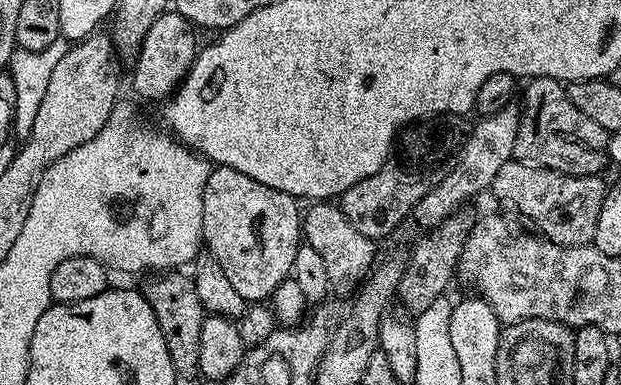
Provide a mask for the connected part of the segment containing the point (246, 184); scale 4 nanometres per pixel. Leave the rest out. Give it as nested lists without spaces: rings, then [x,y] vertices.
[[[215,165],[211,169],[202,189],[200,217],[202,219],[202,241],[209,257],[216,259],[220,268],[228,275],[228,281],[236,287],[236,292],[244,296],[247,303],[258,304],[269,299],[281,282],[291,277],[298,247],[303,245],[303,215],[298,214],[299,199],[291,194],[280,192],[276,188],[268,188],[268,184],[260,184],[260,180],[252,180],[252,176],[244,176],[244,172],[236,172],[236,168]]]

